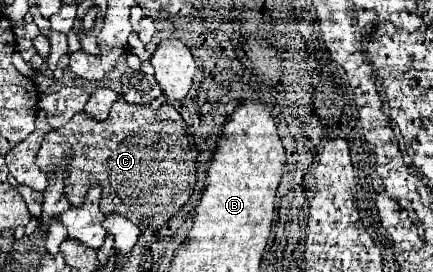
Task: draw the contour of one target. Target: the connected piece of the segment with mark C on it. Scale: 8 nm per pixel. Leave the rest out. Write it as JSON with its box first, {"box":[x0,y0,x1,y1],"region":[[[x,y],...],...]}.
{"box":[36,95,224,231],"region":[[[122,95],[112,105],[108,119],[90,119],[84,111],[74,115],[66,125],[52,129],[36,155],[38,169],[48,177],[58,169],[66,173],[64,195],[72,206],[80,206],[90,185],[102,187],[100,211],[118,209],[138,223],[142,231],[162,229],[184,207],[190,211],[198,175],[206,175],[218,149],[218,133],[224,123],[200,119],[200,101],[172,101],[164,95],[148,105],[130,105]]]}

